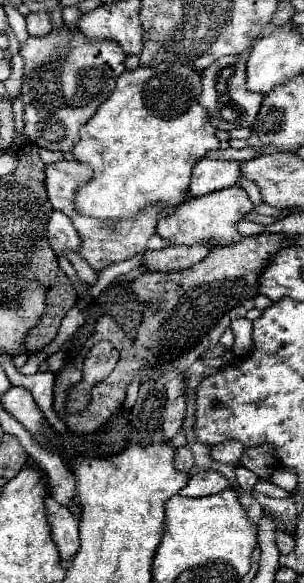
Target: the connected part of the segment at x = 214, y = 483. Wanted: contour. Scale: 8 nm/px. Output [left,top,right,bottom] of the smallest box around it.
[180,471,230,497]

